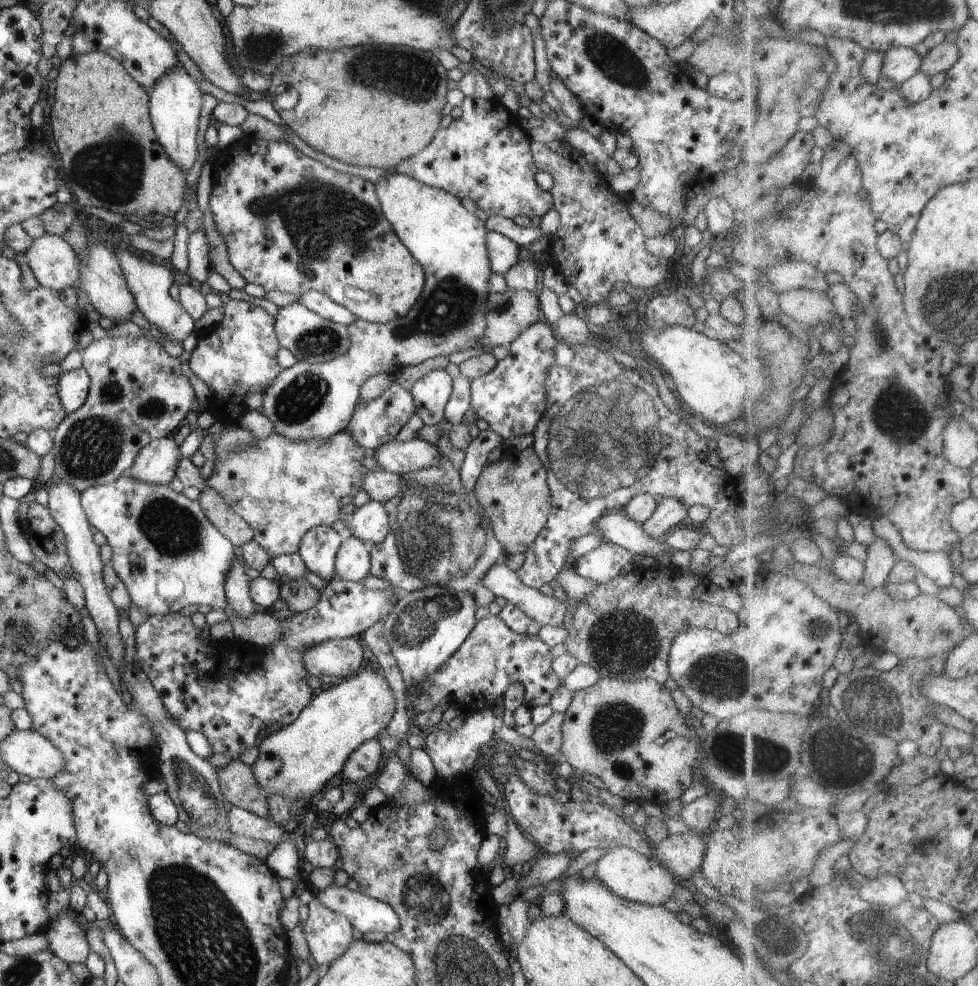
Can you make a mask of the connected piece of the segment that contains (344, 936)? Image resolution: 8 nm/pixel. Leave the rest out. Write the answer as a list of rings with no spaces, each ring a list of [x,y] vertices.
[[[315,897],[308,903],[308,917],[302,926],[310,955],[321,969],[330,967],[354,941],[354,928],[344,914],[332,912]]]

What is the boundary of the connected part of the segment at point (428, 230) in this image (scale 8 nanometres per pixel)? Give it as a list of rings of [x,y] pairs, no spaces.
[[[388,172],[374,186],[384,217],[390,222],[398,239],[410,250],[412,257],[424,270],[426,276],[424,290],[418,302],[402,318],[386,324],[370,323],[361,319],[352,322],[348,326],[352,344],[346,354],[322,364],[298,361],[274,378],[274,382],[264,390],[262,408],[264,415],[274,425],[273,430],[276,434],[286,436],[286,440],[294,442],[326,440],[338,434],[340,430],[348,427],[348,422],[354,414],[354,406],[360,400],[360,386],[366,382],[366,378],[378,372],[388,373],[394,366],[399,369],[397,371],[399,373],[408,366],[447,357],[452,352],[468,350],[476,344],[478,336],[482,336],[486,328],[486,312],[488,312],[486,296],[491,292],[488,280],[493,271],[486,252],[485,223],[475,214],[468,212],[462,206],[461,199],[454,194],[422,184],[410,176]]]

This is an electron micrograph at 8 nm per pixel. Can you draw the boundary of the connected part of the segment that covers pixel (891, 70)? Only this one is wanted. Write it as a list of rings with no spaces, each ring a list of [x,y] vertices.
[[[895,47],[886,54],[883,76],[893,79],[898,86],[903,86],[920,72],[923,64],[924,56],[914,48]]]

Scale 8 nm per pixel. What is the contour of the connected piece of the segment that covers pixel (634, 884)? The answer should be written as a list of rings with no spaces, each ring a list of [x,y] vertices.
[[[626,846],[610,847],[596,862],[596,880],[600,880],[612,894],[628,902],[661,906],[669,898],[674,898],[674,876],[660,865],[655,857],[642,856],[641,853]]]

